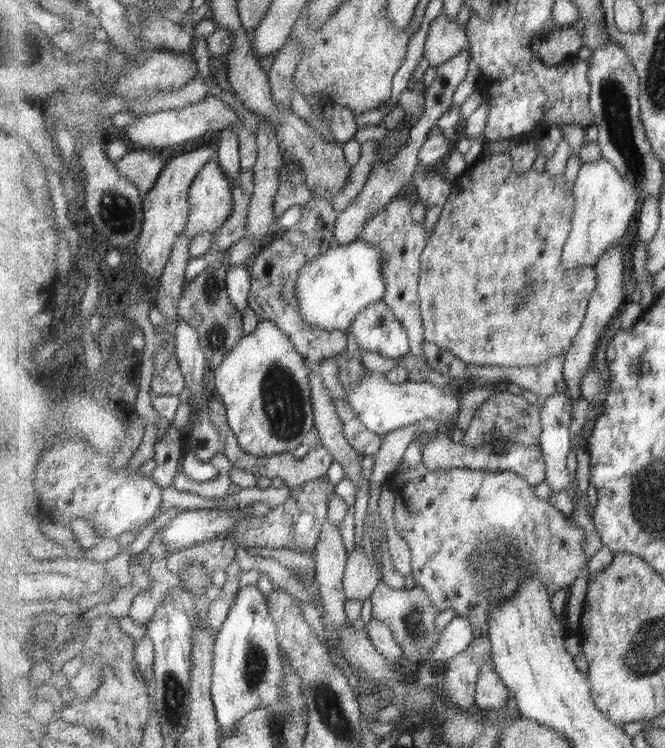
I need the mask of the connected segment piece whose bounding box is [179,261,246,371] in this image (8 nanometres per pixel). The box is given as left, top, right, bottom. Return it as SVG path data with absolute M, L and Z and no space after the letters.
M217 261L215 265L211 265L205 272L199 274L193 282L188 284L179 307L181 318L197 328L211 371L223 363L223 359L246 335L242 313L232 304L228 296L227 270L229 270L227 263Z

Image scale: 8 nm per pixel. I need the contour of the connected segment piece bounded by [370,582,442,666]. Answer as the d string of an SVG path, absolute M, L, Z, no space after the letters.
M381 582L370 596L373 616L391 626L395 639L404 649L403 659L409 659L409 661L417 663L419 666L427 663L430 659L430 651L435 644L438 644L442 634L442 631L437 630L437 626L435 626L435 616L441 610L435 606L435 602L424 590L423 586L416 583L411 588L399 590L385 582Z

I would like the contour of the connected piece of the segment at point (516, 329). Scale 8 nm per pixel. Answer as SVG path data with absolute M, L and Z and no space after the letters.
M506 152L503 155L484 157L480 163L471 166L458 182L456 188L452 189L442 218L436 230L429 236L429 242L422 254L420 302L427 342L433 342L453 353L463 362L477 366L537 366L561 355L561 353L567 354L567 351L574 345L575 337L582 329L591 298L598 286L598 278L594 266L579 266L579 268L565 268L563 266L563 249L570 238L572 211L576 208L572 188L565 189L564 174L552 179L544 172L539 174L531 168L526 173L519 174L513 170L511 154Z

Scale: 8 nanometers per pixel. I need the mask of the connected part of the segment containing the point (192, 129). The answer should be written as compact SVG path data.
M209 95L205 100L173 110L161 110L155 114L139 116L135 123L124 127L125 135L130 142L134 142L140 149L167 148L175 144L183 144L195 138L205 136L207 132L223 131L225 128L243 124L235 110L228 106L221 98Z

